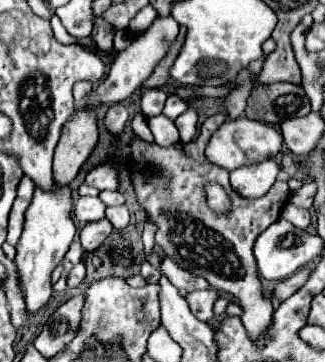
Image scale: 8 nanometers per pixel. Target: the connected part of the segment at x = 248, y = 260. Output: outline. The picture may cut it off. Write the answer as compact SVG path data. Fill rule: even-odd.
M214 114L204 120L198 138L194 138L192 142L176 142L166 148L148 144L134 136L128 144L130 180L140 206L148 214L148 220L156 224L156 246L160 246L164 250L164 256L174 260L180 268L206 278L218 292L230 292L232 296L236 296L240 306L244 308L240 320L248 336L252 340L258 340L262 334L268 332L274 308L272 302L262 294L252 246L256 238L272 222L278 220L282 206L290 196L290 190L286 182L276 182L268 190L268 194L260 198L244 198L236 190L232 190L228 182L228 170L212 164L204 154L210 136L216 132L218 126L224 124L226 118L226 114ZM208 180L216 180L226 188L228 196L234 202L232 214L218 216L210 212L210 208L206 208L202 188Z

